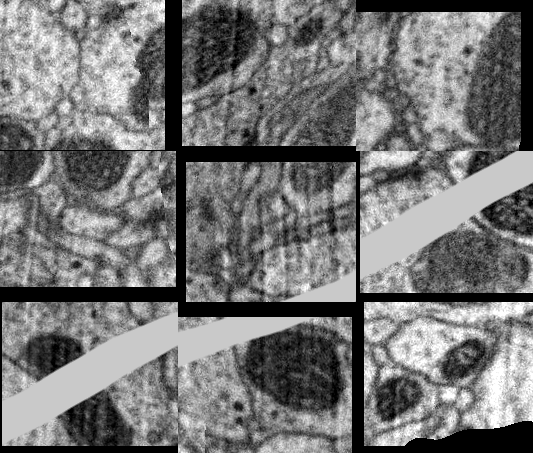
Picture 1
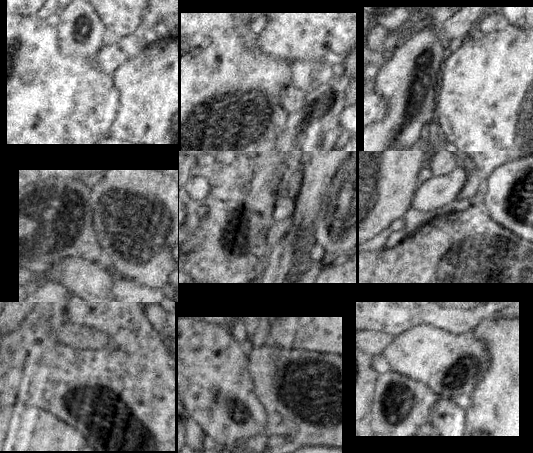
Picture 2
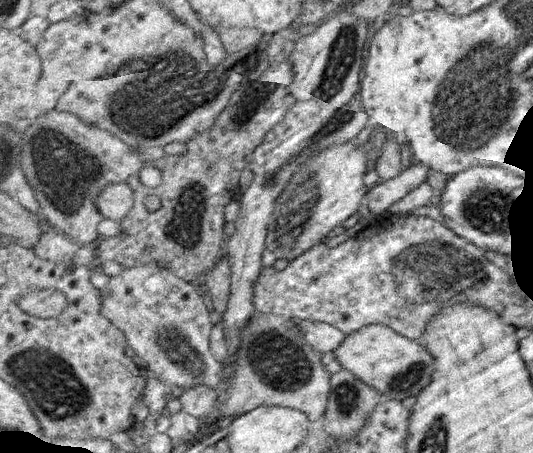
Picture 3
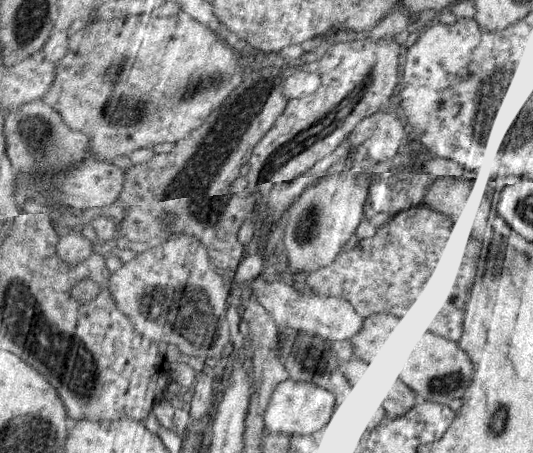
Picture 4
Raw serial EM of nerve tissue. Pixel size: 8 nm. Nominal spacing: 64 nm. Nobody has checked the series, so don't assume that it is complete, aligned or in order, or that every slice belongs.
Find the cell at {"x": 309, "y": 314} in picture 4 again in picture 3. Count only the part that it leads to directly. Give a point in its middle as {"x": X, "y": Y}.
{"x": 325, "y": 338}

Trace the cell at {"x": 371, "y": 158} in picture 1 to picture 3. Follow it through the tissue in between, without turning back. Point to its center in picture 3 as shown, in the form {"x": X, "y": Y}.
{"x": 383, "y": 196}

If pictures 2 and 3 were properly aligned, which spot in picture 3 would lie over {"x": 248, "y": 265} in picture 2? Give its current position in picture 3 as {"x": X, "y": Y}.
{"x": 198, "y": 256}

